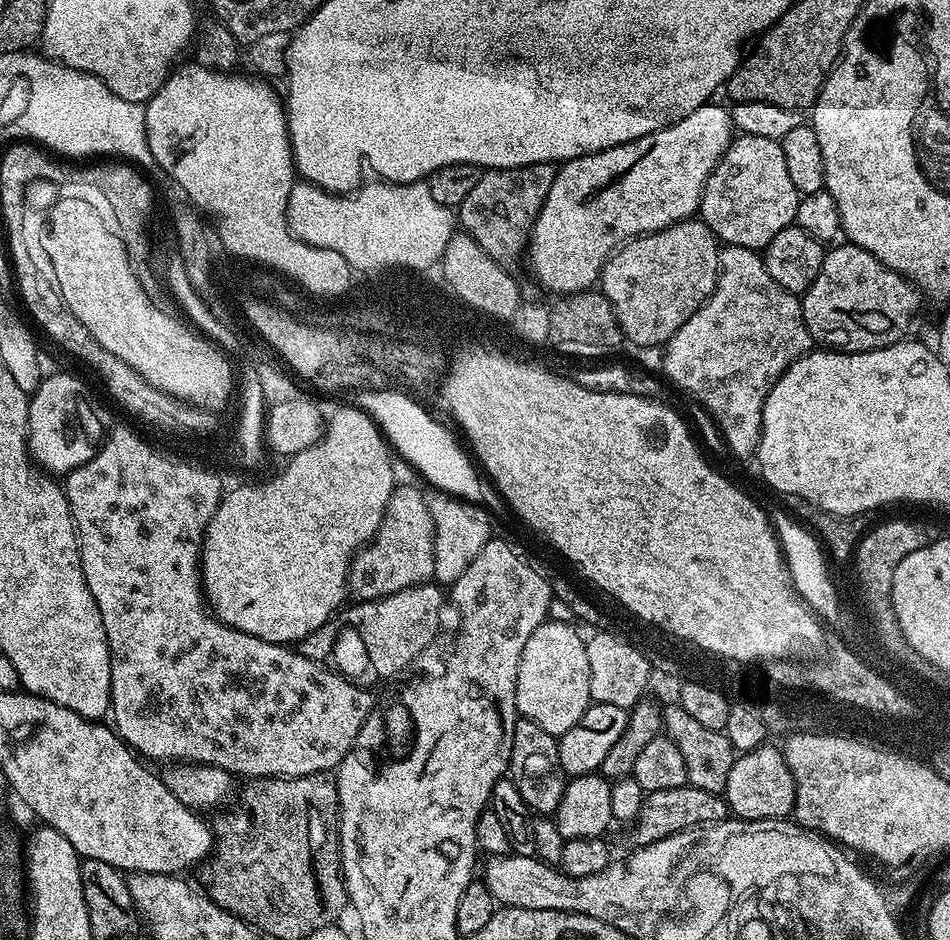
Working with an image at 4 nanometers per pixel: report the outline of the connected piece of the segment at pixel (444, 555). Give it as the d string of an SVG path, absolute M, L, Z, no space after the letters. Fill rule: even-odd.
M428 490L424 492L424 501L430 510L430 518L434 522L434 580L441 586L451 586L455 580L462 578L466 566L482 554L482 546L493 539L493 517L486 507L479 503L460 500L445 492Z

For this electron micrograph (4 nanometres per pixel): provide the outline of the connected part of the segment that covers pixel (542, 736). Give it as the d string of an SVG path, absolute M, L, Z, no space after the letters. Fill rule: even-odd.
M517 719L512 735L512 749L507 775L518 786L518 794L528 803L533 813L541 817L551 817L558 810L558 802L562 802L566 777L558 762L559 739L551 736L538 722Z

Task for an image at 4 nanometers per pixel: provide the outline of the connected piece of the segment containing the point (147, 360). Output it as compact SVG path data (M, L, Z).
M64 200L64 204L52 212L48 252L52 252L56 276L60 276L60 284L64 284L62 298L66 306L74 318L90 330L98 346L138 370L150 386L184 404L221 410L231 396L233 399L232 364L228 361L231 359L183 319L168 320L168 316L160 316L157 305L148 308L148 300L140 296L140 288L136 288L136 280L132 280L132 272L128 272L128 264L124 264L128 248L125 244L116 244L116 240L104 232L104 224L96 220L96 212L92 212L88 204Z

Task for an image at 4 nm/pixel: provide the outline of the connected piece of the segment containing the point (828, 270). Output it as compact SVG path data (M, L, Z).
M840 243L832 246L837 248L829 247L825 251L818 278L814 278L814 282L810 282L810 286L802 294L802 314L806 330L810 330L813 341L825 349L837 352L865 352L909 339L911 332L908 331L920 312L920 289L905 276L898 275L882 262L878 262L874 254L862 250L857 244Z

